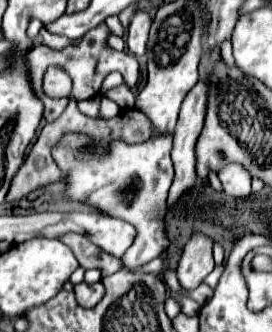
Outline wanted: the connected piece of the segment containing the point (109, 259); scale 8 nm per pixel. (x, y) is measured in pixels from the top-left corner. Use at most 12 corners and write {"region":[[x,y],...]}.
{"region":[[71,233],[61,241],[73,249],[83,269],[109,277],[121,269],[117,257],[95,247],[87,235]]}

